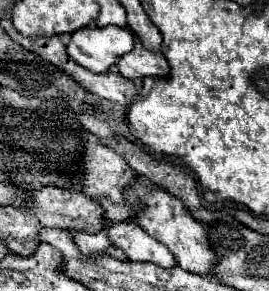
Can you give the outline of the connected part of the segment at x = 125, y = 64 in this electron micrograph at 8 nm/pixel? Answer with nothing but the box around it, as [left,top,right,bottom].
[116,38,170,84]

